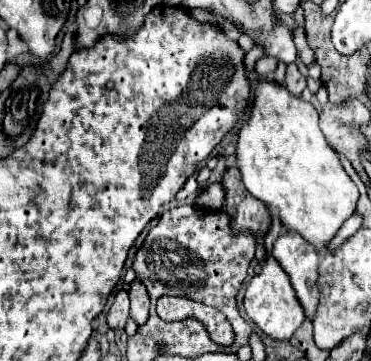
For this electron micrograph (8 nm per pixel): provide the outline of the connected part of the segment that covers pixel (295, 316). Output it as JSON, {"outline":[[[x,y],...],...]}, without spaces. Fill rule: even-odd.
{"outline":[[[267,257],[261,271],[249,281],[245,299],[243,299],[245,311],[249,319],[269,337],[273,339],[291,339],[291,335],[301,327],[305,321],[305,311],[295,295],[295,289],[289,283],[289,275],[283,271],[283,267],[273,259]]]}

